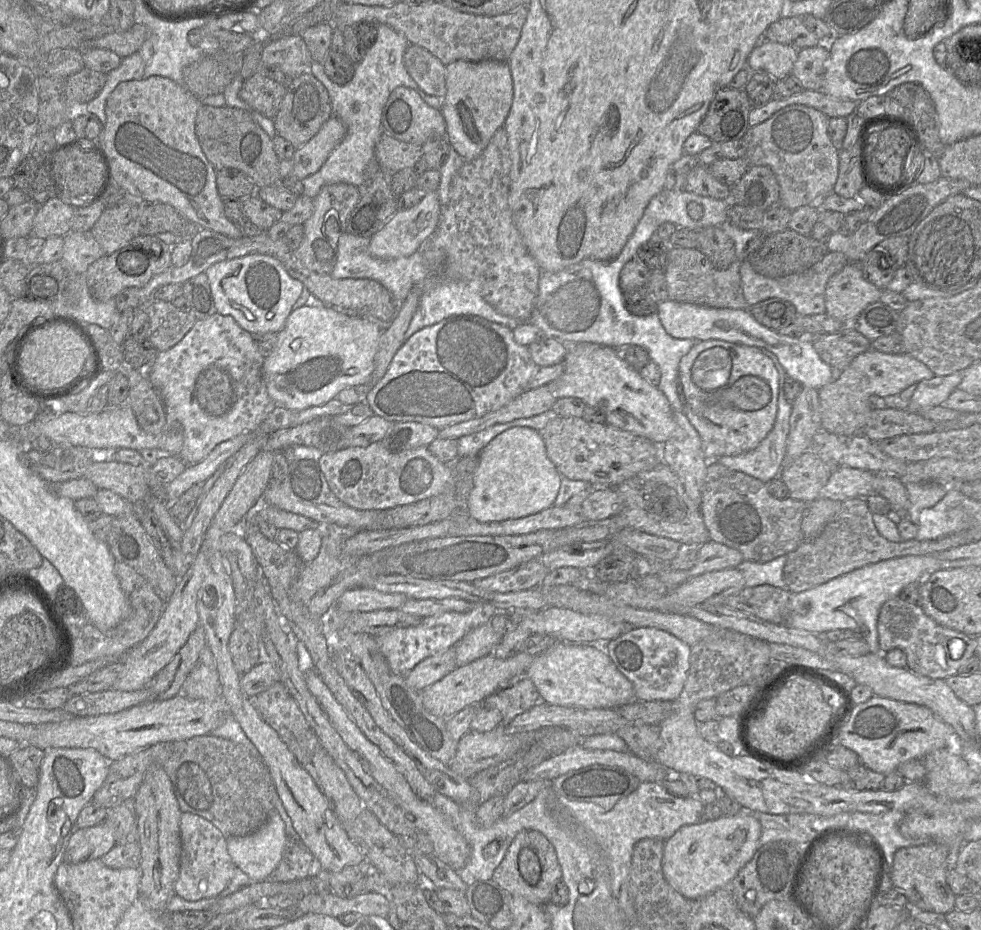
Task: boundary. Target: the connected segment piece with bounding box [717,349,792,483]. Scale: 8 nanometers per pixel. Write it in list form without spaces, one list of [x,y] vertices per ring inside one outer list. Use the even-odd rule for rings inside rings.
[[[762,349],[762,351],[772,360],[779,376],[778,410],[773,428],[755,449],[735,456],[725,456],[717,461],[732,470],[743,472],[762,481],[763,483],[767,483],[768,481],[778,477],[782,467],[784,466],[792,407],[791,403],[786,399],[784,392],[784,382],[786,379],[785,370],[774,353],[766,349]]]

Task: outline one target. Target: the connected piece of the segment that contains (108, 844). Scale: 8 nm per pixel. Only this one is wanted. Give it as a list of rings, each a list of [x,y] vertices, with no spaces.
[[[105,821],[93,827],[75,828],[64,853],[64,862],[77,864],[101,859],[115,844],[113,831]]]

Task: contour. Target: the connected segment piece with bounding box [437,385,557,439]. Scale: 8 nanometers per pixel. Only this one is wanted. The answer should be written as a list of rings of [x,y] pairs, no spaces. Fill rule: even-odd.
[[[547,385],[528,390],[499,410],[440,429],[437,438],[459,439],[496,424],[539,415],[551,410],[556,400]]]

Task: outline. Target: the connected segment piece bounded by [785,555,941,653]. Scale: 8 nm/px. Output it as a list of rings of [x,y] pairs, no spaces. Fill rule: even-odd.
[[[908,555],[863,566],[809,590],[791,593],[785,625],[815,634],[850,629],[861,634],[869,646],[869,653],[881,653],[877,620],[883,604],[899,596],[907,585],[921,584],[926,576],[938,570],[941,570],[940,561],[933,555]]]

